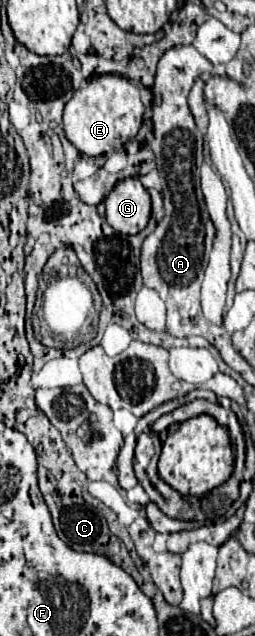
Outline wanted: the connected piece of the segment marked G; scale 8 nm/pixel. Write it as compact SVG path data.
M122 178L104 200L106 222L120 234L138 234L150 220L150 194L138 178Z

